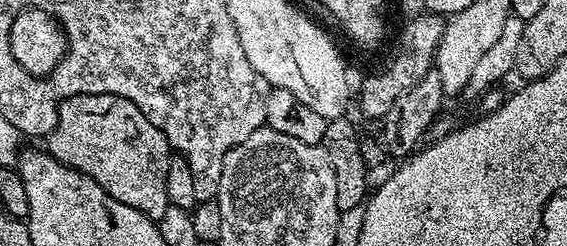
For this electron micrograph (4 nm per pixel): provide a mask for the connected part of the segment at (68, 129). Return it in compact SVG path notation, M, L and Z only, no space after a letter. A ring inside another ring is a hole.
M71 95L61 100L58 104L58 124L55 131L49 135L48 144L50 144L51 153L54 154L51 156L57 162L74 167L80 173L92 177L104 193L116 197L116 201L124 201L126 207L136 209L142 215L147 215L149 219L155 221L164 217L165 211L170 208L172 204L172 198L170 198L170 156L172 156L170 143L164 137L164 133L160 129L156 129L156 125L152 125L152 121L148 121L148 117L144 117L144 113L140 113L140 109L136 109L136 105L132 101L119 95Z

